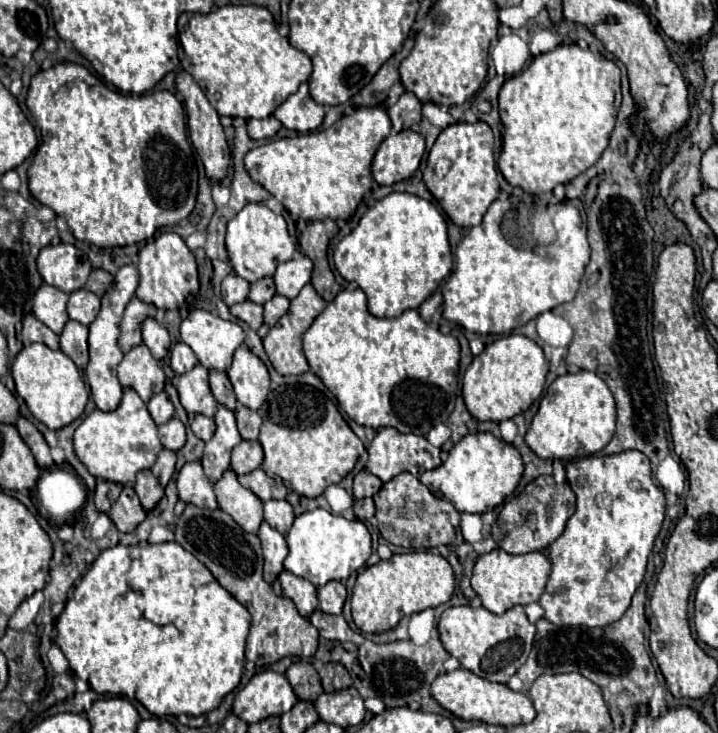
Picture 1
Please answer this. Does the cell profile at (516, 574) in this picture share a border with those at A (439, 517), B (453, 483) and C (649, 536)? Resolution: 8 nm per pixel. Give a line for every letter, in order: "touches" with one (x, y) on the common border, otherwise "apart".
A: apart
B: apart
C: touches (548, 576)

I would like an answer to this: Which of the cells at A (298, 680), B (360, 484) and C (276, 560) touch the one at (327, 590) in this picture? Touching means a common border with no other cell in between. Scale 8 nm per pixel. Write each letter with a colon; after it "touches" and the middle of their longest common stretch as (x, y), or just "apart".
A: apart
B: apart
C: apart

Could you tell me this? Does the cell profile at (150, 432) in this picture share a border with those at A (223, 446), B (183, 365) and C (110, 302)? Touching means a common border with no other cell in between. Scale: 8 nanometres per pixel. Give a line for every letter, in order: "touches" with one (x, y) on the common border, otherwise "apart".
A: apart
B: apart
C: touches (115, 408)

